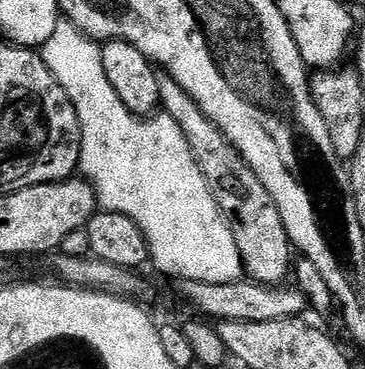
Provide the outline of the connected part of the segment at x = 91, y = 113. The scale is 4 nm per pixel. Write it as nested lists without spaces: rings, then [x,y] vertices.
[[[61,20],[57,24],[53,36],[49,36],[49,40],[43,42],[41,53],[45,64],[49,68],[49,72],[53,72],[53,76],[61,84],[61,88],[65,88],[73,108],[77,108],[77,116],[81,120],[81,132],[83,133],[79,170],[82,177],[90,182],[95,189],[98,205],[109,212],[117,212],[118,214],[129,216],[139,225],[147,241],[150,261],[153,263],[153,266],[155,262],[156,268],[161,273],[168,274],[169,277],[176,278],[176,280],[201,280],[209,284],[229,284],[242,279],[244,277],[243,261],[241,260],[241,252],[237,252],[237,240],[233,240],[233,232],[227,227],[227,221],[223,219],[223,213],[217,208],[217,204],[211,195],[209,184],[205,180],[205,176],[201,172],[201,168],[197,164],[189,144],[185,144],[185,136],[181,136],[181,128],[177,128],[177,120],[173,120],[168,114],[162,112],[147,117],[131,114],[129,108],[125,108],[125,104],[121,104],[121,96],[117,96],[117,92],[113,92],[113,84],[109,84],[109,76],[105,76],[103,52],[100,43],[88,38],[86,34],[82,34],[72,22]]]

